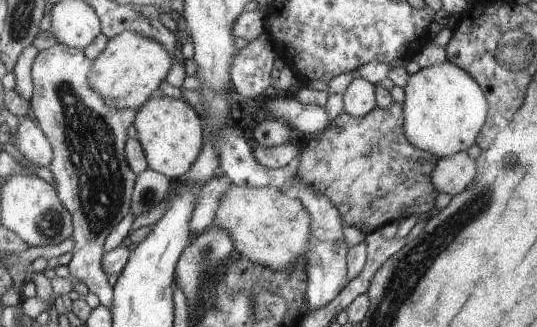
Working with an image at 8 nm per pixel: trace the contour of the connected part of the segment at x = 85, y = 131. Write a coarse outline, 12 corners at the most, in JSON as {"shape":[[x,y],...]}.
{"shape":[[54,44],[31,68],[31,117],[75,222],[68,269],[112,308],[104,242],[131,210],[136,110]]}

